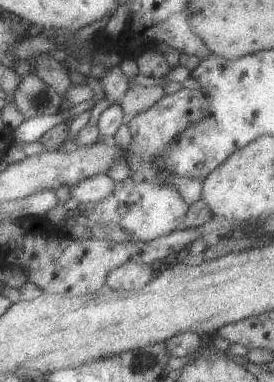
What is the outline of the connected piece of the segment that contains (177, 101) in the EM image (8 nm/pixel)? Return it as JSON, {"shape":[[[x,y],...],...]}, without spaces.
{"shape":[[[183,88],[172,94],[166,94],[149,110],[135,114],[128,124],[131,142],[126,148],[129,151],[126,160],[132,176],[117,182],[113,192],[105,200],[79,203],[78,208],[91,210],[89,216],[92,222],[116,223],[125,232],[129,232],[133,241],[147,242],[180,228],[188,205],[183,202],[183,198],[173,186],[167,186],[157,180],[157,174],[167,170],[163,170],[155,160],[159,156],[165,156],[165,152],[169,152],[173,140],[177,140],[177,136],[185,132],[185,128],[203,120],[207,108],[209,100],[202,91]]]}

